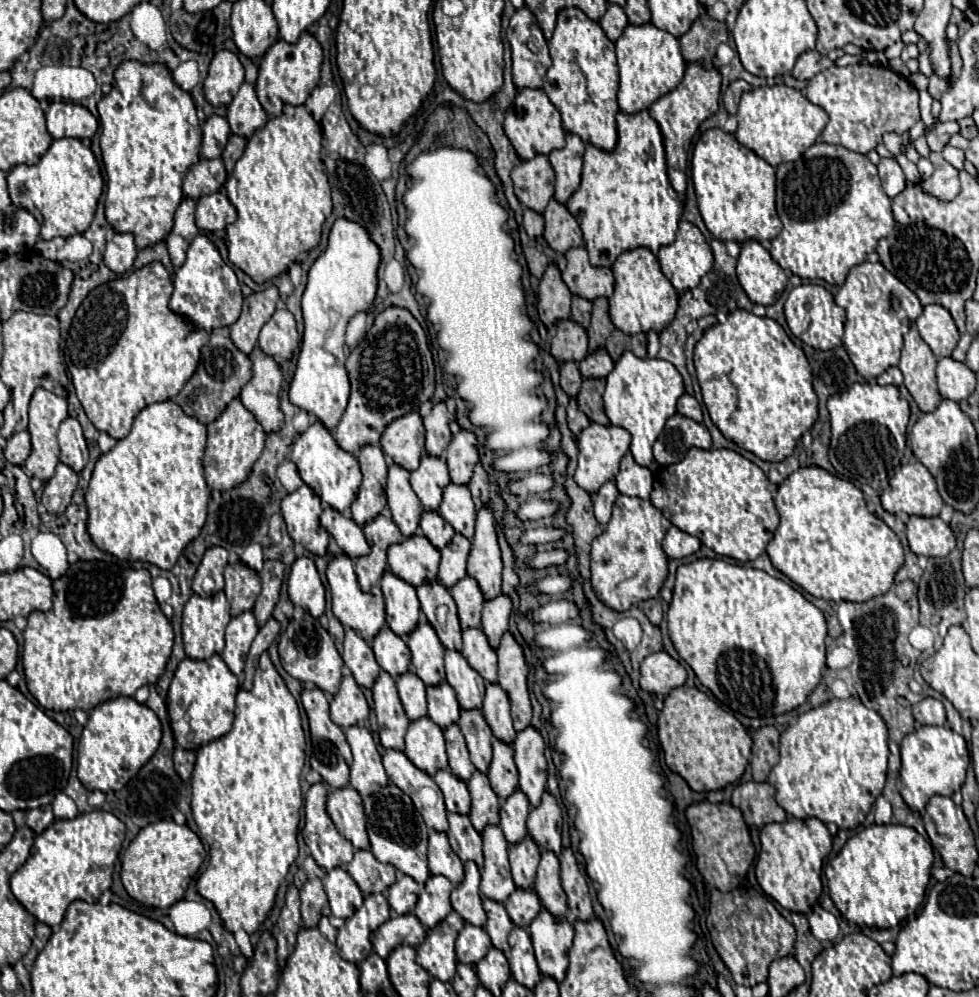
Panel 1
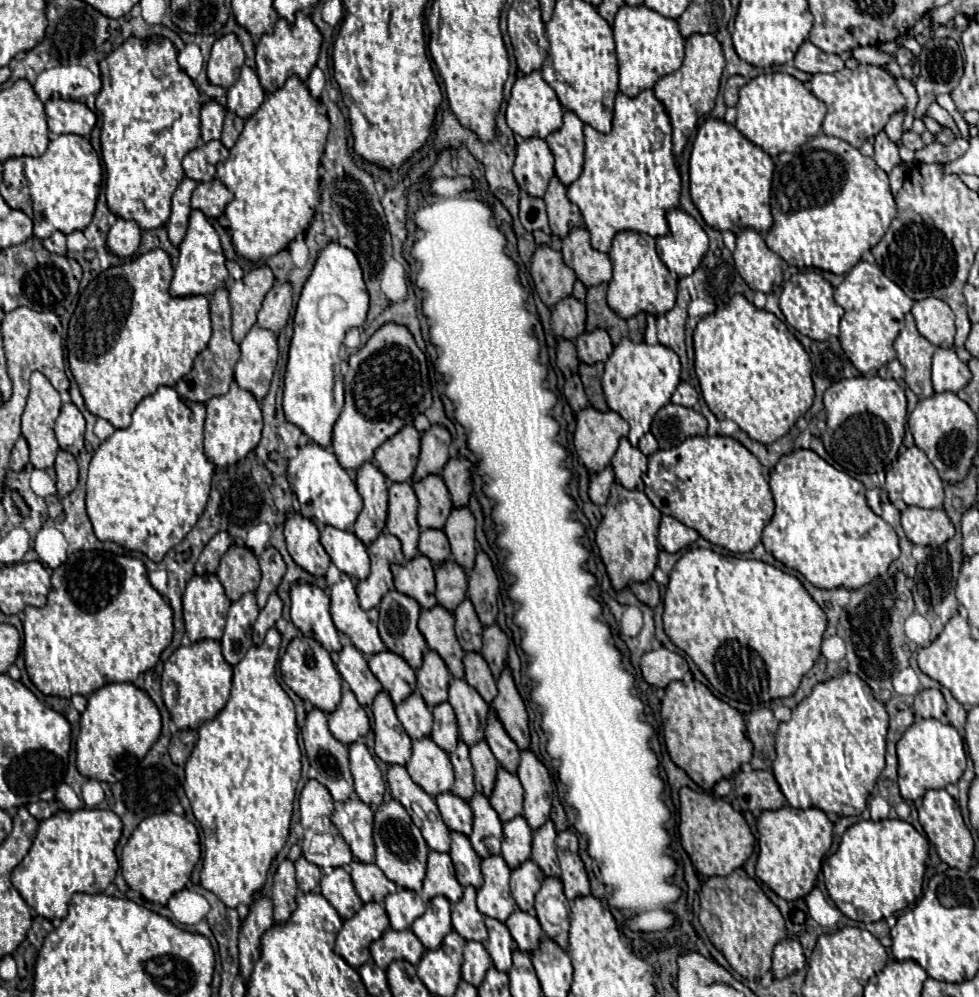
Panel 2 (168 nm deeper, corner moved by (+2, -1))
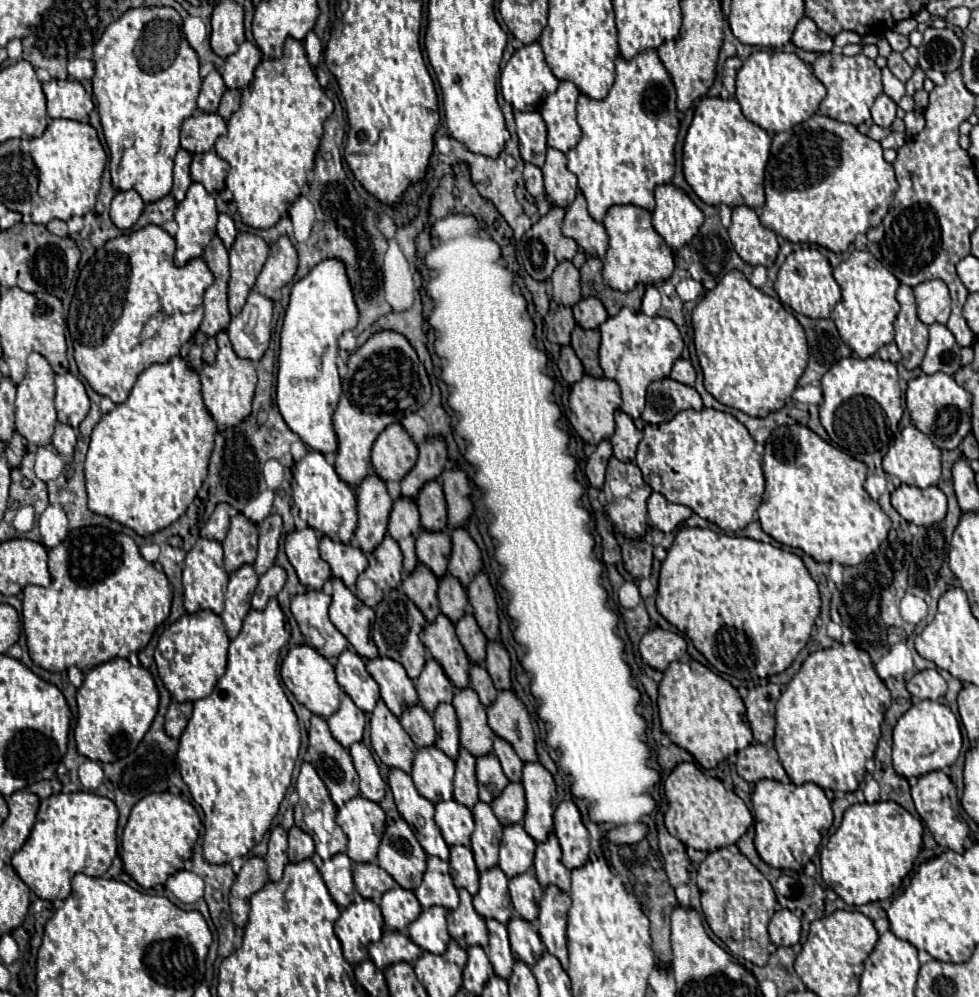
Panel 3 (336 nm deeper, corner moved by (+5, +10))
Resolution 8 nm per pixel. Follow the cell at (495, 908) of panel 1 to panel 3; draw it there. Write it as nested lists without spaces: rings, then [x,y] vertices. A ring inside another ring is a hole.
[[[487,918],[487,930],[489,930],[487,956],[495,968],[495,974],[499,974],[501,978],[507,980],[511,976],[513,962],[515,962],[513,950],[509,944],[509,936],[507,936],[507,928],[499,920]]]

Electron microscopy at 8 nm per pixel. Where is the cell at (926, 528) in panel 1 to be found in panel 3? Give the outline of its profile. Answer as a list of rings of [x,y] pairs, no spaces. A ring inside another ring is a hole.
[[[901,484],[891,494],[893,508],[911,524],[929,526],[941,522],[947,512],[947,498],[937,486],[929,486],[925,490]]]

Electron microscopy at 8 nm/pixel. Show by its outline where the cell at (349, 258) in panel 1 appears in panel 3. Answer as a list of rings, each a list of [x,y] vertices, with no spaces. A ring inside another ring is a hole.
[[[329,258],[319,262],[305,278],[293,284],[289,306],[285,310],[283,330],[281,330],[281,350],[279,350],[279,372],[277,372],[277,406],[287,422],[287,426],[301,436],[301,440],[323,454],[337,450],[337,436],[333,432],[331,416],[337,408],[341,396],[341,380],[337,372],[337,338],[345,330],[353,330],[357,326],[359,312],[353,300],[353,290],[349,284],[349,276],[345,272],[345,264],[337,258]]]

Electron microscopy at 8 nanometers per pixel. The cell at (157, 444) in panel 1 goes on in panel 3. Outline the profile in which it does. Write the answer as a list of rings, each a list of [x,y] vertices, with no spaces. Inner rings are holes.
[[[181,356],[171,358],[167,364],[153,364],[139,374],[129,398],[117,404],[115,410],[105,414],[93,428],[85,460],[89,510],[135,530],[143,538],[167,528],[185,514],[203,486],[215,434],[217,426],[203,406],[199,374],[189,370]]]

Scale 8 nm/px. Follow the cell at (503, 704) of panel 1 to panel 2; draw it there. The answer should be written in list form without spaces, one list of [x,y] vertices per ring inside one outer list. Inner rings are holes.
[[[490,713],[490,717],[488,717],[486,743],[488,743],[490,751],[494,753],[494,757],[498,759],[498,765],[500,765],[502,769],[506,769],[508,773],[516,773],[516,771],[518,771],[520,749],[518,749],[516,743],[510,739],[510,735],[504,731],[502,723],[496,719],[494,713]]]

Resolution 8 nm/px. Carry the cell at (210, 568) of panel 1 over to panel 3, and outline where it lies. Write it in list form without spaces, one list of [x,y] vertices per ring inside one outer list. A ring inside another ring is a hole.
[[[219,504],[215,508],[213,516],[209,518],[209,522],[201,528],[201,538],[223,542],[227,530],[229,530],[229,506],[227,504]]]

